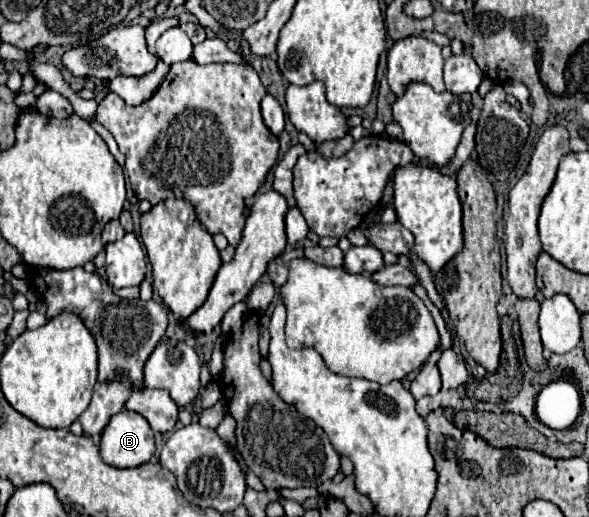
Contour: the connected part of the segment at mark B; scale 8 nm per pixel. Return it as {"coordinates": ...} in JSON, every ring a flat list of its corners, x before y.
{"coordinates":[[129,410,115,414,101,434,101,458,115,468,135,468,155,454,149,422]]}

